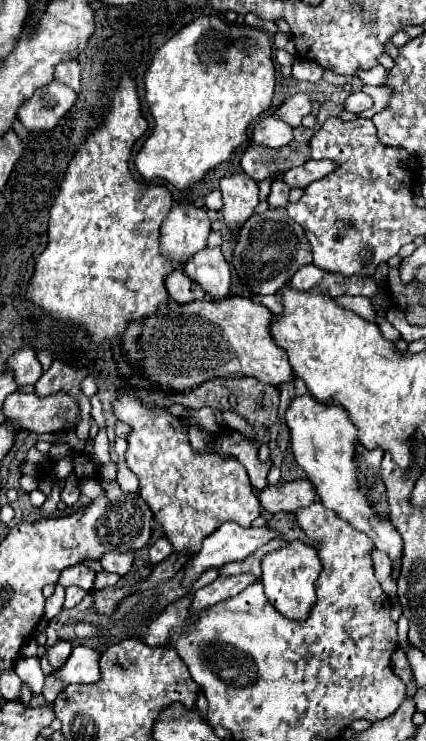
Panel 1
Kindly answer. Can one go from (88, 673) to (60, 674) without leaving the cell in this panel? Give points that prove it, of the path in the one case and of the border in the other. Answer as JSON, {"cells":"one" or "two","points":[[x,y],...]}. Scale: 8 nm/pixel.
{"cells":"one","points":[[74,674]]}

